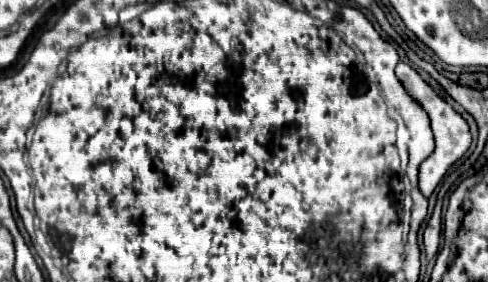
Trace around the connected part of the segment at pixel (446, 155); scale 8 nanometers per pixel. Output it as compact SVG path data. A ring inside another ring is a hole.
M399 63L397 69L395 69L395 75L397 75L397 79L401 81L401 85L405 87L405 91L427 111L427 115L429 115L429 119L431 119L431 129L433 129L437 147L435 147L435 151L421 163L421 169L419 169L419 189L421 189L421 193L423 193L425 197L431 197L431 193L435 191L435 187L439 185L439 181L445 177L445 173L451 169L451 165L453 165L455 161L459 161L459 159L465 155L465 151L469 149L469 145L471 145L469 125L467 125L467 121L465 121L449 103L445 103L445 101L419 77L419 73L417 73L411 65Z

